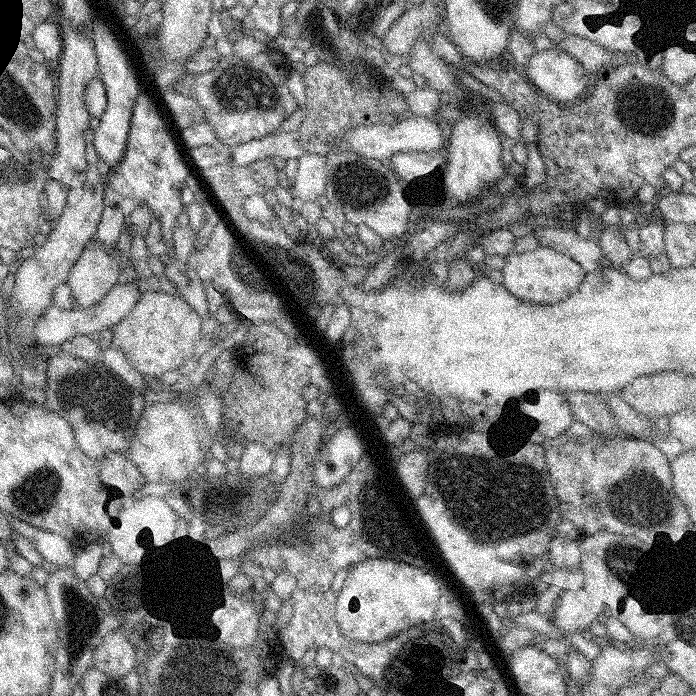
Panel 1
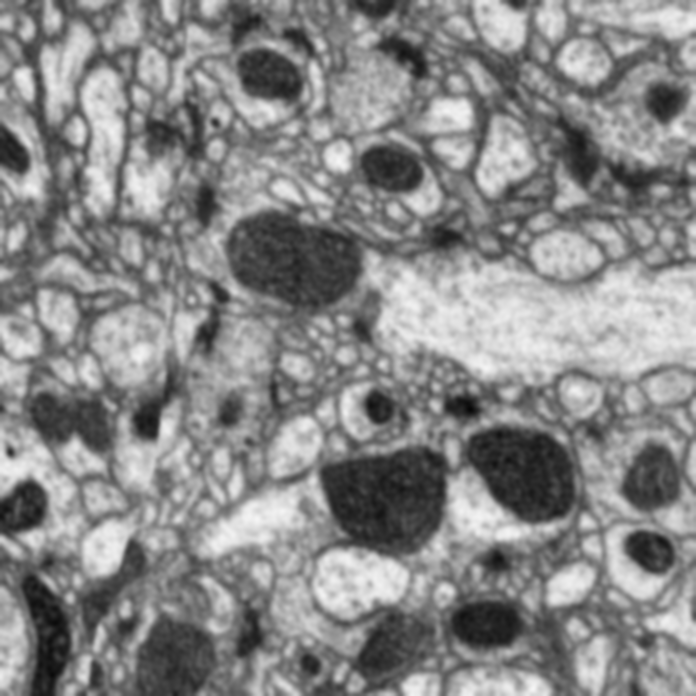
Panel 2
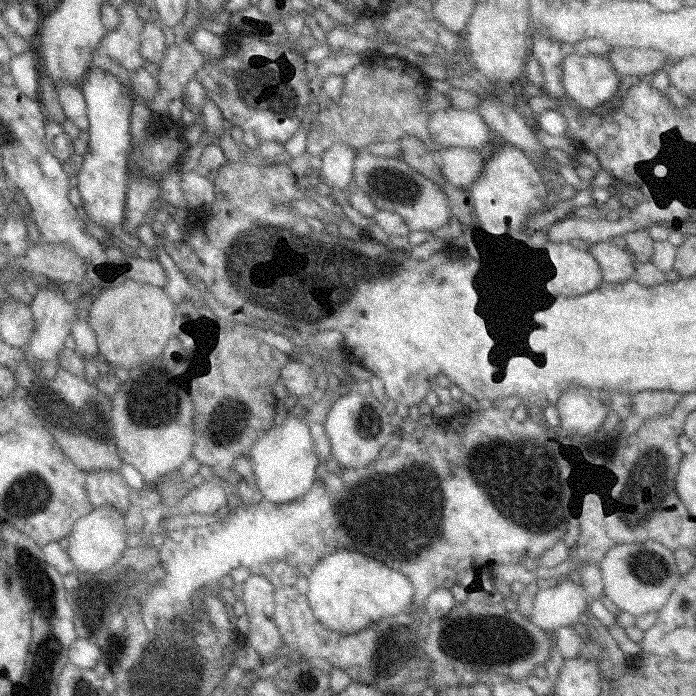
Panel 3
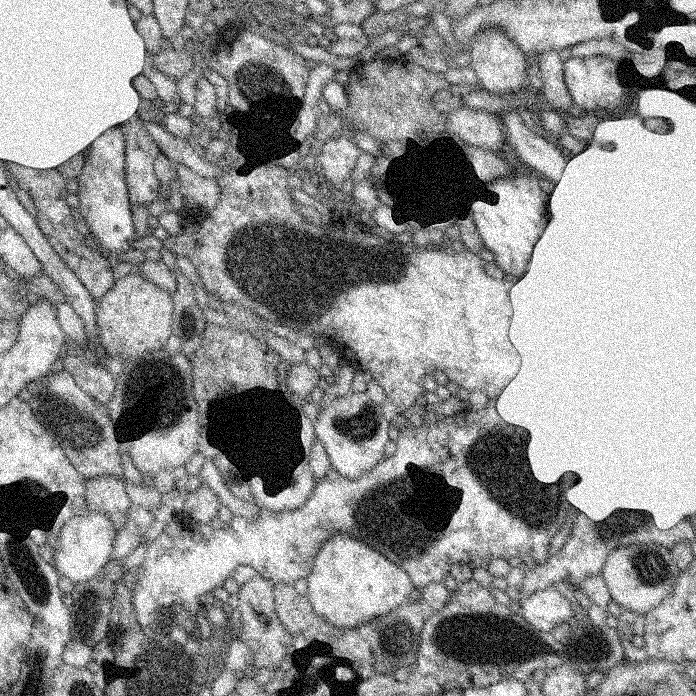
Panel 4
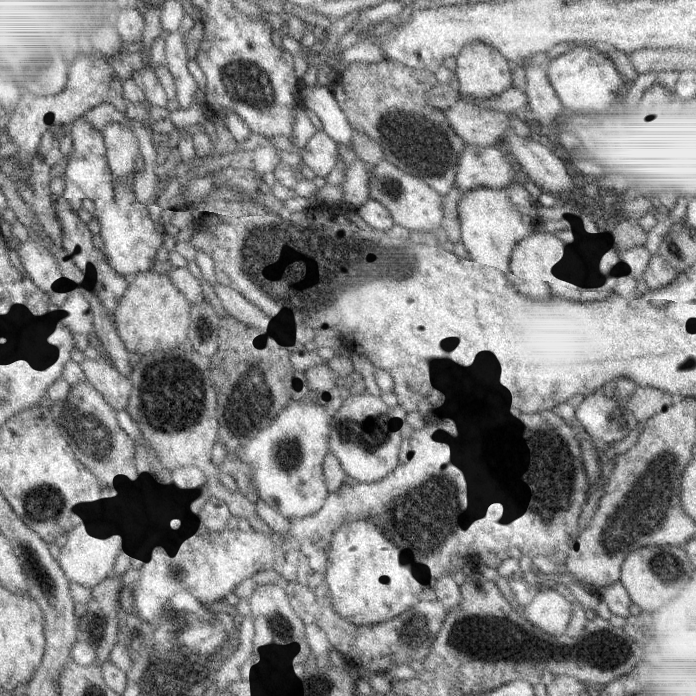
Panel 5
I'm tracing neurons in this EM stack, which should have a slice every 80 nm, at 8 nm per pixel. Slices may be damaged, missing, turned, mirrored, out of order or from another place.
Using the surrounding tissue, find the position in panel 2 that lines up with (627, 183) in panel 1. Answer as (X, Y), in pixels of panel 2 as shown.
(649, 170)

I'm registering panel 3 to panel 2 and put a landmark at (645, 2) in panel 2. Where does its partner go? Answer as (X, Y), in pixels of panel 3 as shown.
(642, 18)

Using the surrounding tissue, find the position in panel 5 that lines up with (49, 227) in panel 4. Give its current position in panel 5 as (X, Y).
(65, 229)

